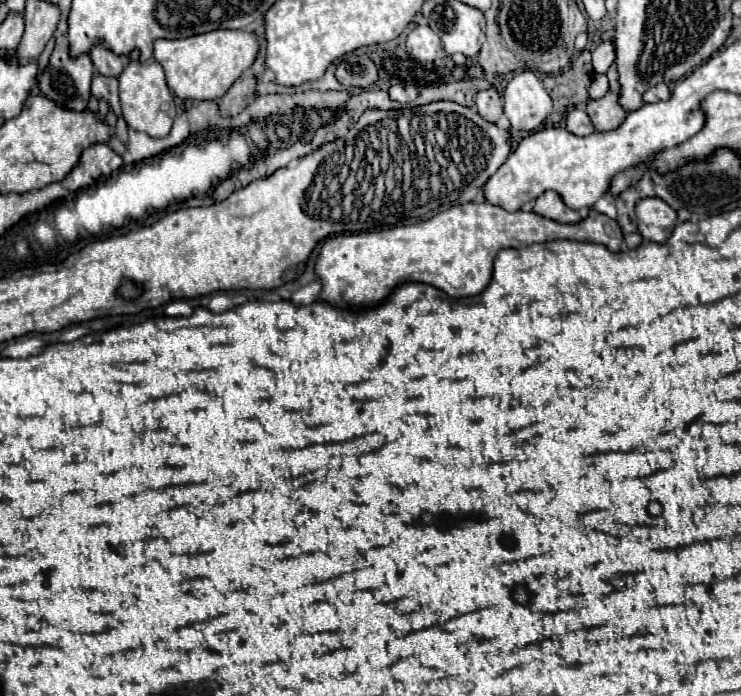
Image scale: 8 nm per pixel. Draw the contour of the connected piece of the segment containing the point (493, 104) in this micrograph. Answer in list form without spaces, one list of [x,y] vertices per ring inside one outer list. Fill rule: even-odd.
[[[494,88],[478,92],[478,96],[476,96],[476,108],[478,108],[478,114],[484,120],[498,122],[498,118],[502,116],[502,96]]]

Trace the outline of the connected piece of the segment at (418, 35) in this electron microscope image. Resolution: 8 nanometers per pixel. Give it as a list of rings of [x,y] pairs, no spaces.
[[[416,26],[406,38],[406,52],[420,62],[430,62],[440,54],[440,38],[430,26]]]

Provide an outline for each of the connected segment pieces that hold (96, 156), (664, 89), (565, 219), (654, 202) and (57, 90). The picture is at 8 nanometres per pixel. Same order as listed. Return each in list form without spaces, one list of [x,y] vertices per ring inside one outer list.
[[[94,144],[82,152],[78,166],[62,180],[62,186],[76,192],[84,186],[94,184],[100,176],[110,176],[122,168],[122,158],[108,144]]]
[[[656,84],[652,88],[648,88],[642,96],[644,102],[660,102],[660,100],[668,100],[670,98],[670,90],[666,84]]]
[[[544,192],[536,202],[534,202],[534,212],[538,216],[544,216],[544,218],[550,218],[554,222],[560,222],[560,224],[576,224],[580,222],[580,214],[572,208],[568,208],[564,204],[564,200],[558,196],[558,192]]]
[[[642,198],[636,204],[638,232],[644,240],[664,244],[670,238],[672,226],[676,224],[676,212],[658,198]]]
[[[66,36],[56,38],[54,44],[54,52],[50,56],[48,68],[38,76],[38,88],[40,94],[54,100],[60,108],[66,110],[74,110],[74,112],[84,112],[88,108],[88,100],[90,100],[90,84],[94,78],[94,66],[88,54],[82,54],[78,58],[70,58],[68,54],[68,40]]]

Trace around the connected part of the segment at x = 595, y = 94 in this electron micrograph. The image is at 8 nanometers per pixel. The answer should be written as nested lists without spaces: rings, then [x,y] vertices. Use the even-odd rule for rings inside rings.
[[[596,74],[592,78],[590,98],[602,98],[606,92],[608,92],[608,78],[606,78],[606,74]]]

